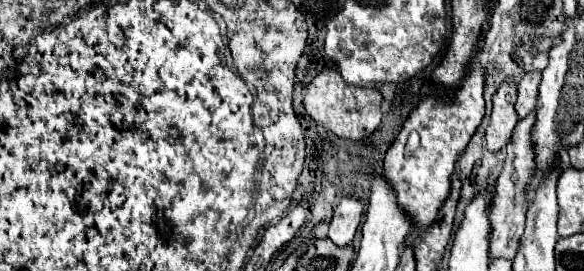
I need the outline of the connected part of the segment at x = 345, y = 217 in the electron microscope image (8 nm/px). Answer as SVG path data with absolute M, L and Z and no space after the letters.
M353 197L341 199L341 203L333 211L333 219L329 221L329 239L339 247L349 245L357 233L361 215L363 215L361 201Z

